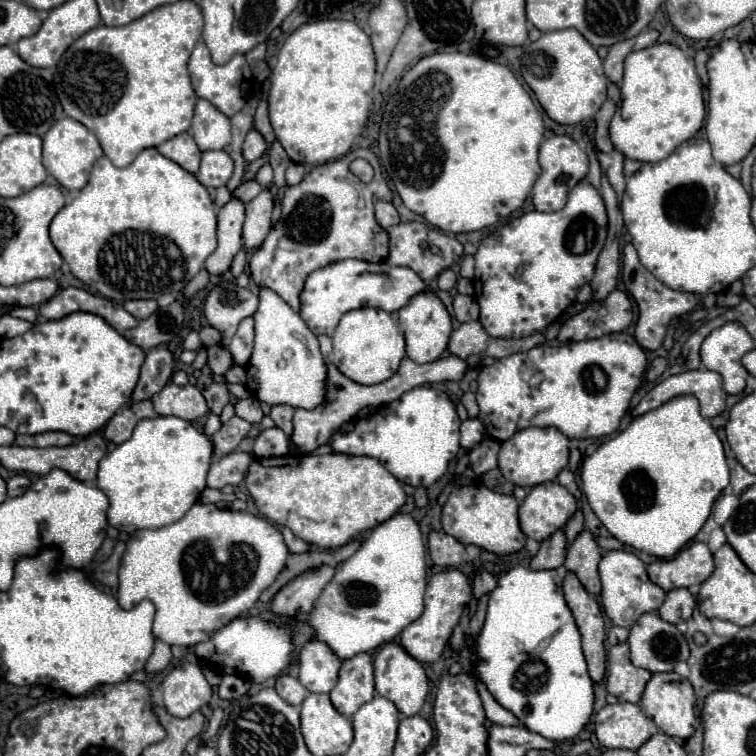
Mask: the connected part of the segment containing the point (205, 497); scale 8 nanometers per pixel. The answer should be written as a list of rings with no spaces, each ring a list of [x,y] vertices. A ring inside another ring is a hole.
[[[206,488],[202,494],[200,494],[200,502],[202,504],[216,504],[216,502],[222,502],[224,500],[224,494],[220,490],[212,490],[212,488]]]

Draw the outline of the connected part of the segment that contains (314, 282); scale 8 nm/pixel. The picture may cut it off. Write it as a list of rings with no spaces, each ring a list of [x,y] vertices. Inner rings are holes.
[[[348,258],[348,260],[332,262],[308,274],[304,282],[304,290],[300,294],[302,306],[298,314],[316,336],[318,334],[332,336],[342,314],[362,306],[380,308],[384,312],[398,312],[404,304],[408,304],[408,300],[416,292],[424,292],[424,288],[426,284],[410,268],[388,266],[386,262],[374,264],[374,262]]]

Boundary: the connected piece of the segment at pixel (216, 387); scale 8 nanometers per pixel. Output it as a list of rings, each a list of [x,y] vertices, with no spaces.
[[[210,384],[206,390],[204,390],[204,398],[208,402],[208,408],[212,414],[220,414],[222,408],[230,402],[230,394],[228,394],[228,388],[226,384]]]

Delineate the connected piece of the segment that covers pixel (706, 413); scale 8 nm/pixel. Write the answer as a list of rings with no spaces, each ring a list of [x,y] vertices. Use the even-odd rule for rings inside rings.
[[[690,370],[690,372],[682,372],[676,376],[670,376],[666,380],[662,380],[660,384],[656,384],[642,400],[640,404],[632,410],[634,416],[642,416],[662,404],[666,404],[668,400],[682,396],[682,394],[692,394],[698,398],[700,402],[700,412],[704,418],[714,418],[718,414],[724,412],[726,404],[724,404],[724,390],[722,390],[722,376],[718,372],[710,372],[710,370]]]

